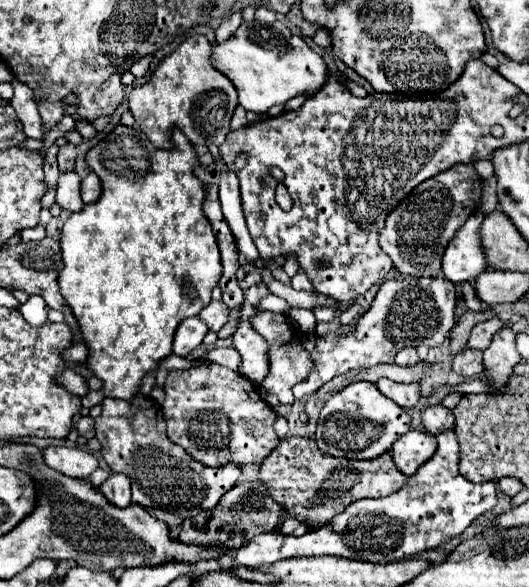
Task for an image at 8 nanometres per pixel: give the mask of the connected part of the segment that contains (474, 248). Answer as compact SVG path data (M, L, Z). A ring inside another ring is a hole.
M483 212L469 216L465 226L449 242L442 258L442 271L447 280L459 284L463 280L475 280L487 270L487 262L477 238L477 230L483 222Z

